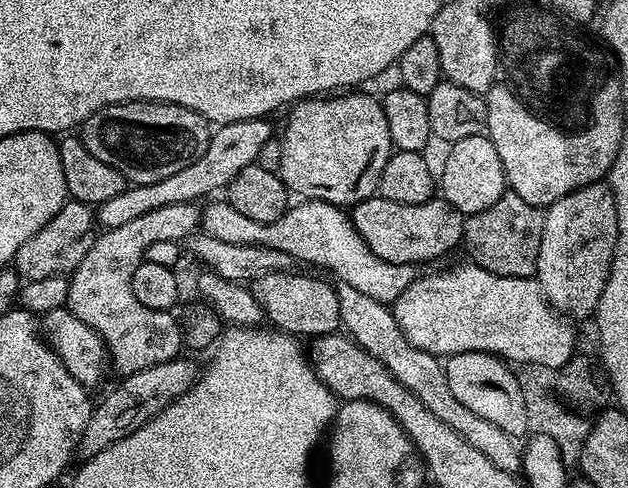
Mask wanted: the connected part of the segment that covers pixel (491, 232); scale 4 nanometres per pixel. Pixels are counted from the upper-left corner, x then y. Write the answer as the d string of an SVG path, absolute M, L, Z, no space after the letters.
M507 190L506 194L500 197L500 201L496 201L496 205L488 205L488 209L480 213L465 216L462 243L470 254L467 255L469 262L500 277L531 278L538 270L540 237L544 237L545 220L543 208L528 205L524 197Z

